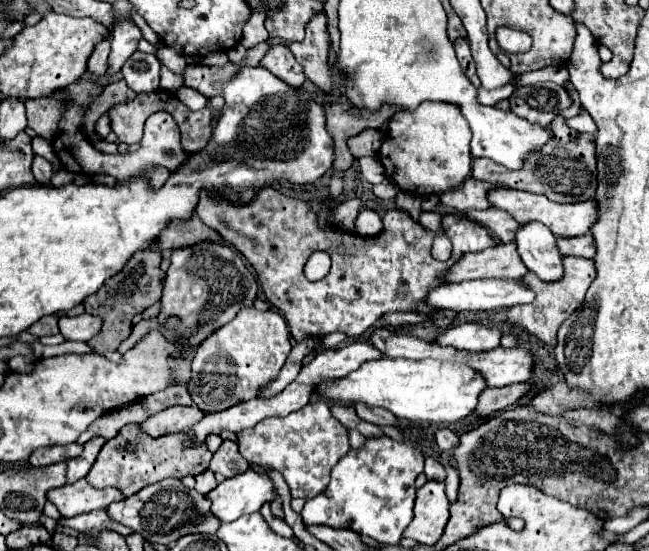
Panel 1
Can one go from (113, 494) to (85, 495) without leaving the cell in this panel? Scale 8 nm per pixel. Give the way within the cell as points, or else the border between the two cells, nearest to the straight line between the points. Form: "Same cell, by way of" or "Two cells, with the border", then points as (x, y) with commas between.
Same cell, by way of (100, 501)

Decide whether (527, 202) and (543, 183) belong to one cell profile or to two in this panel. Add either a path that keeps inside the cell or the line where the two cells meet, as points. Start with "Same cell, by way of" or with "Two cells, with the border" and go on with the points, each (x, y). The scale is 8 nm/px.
Two cells, with the border (503, 186), (510, 189), (537, 193), (546, 196), (550, 201), (561, 204), (581, 203), (582, 201), (589, 201), (595, 198)

